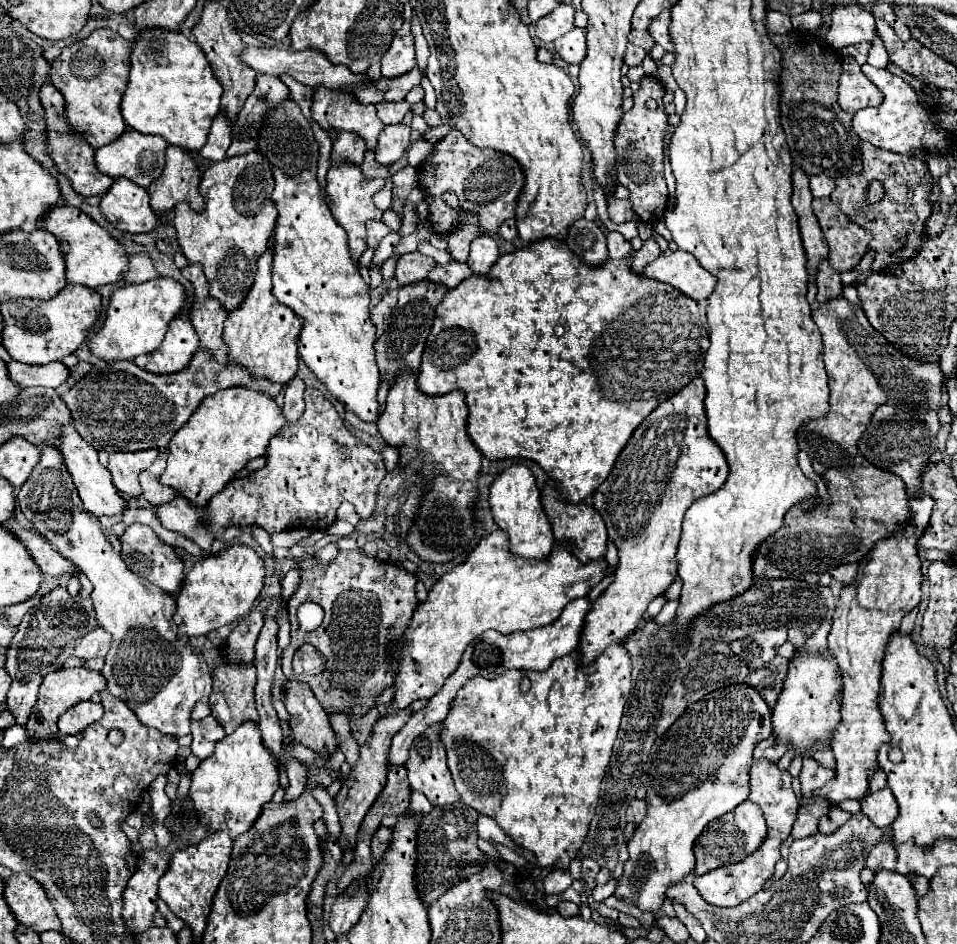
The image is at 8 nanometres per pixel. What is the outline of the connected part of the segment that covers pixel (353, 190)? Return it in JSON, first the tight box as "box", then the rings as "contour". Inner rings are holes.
{"box":[326,161,384,263],"contour":[[[340,161],[340,163],[330,165],[326,181],[328,181],[326,193],[332,199],[332,207],[330,209],[334,213],[334,219],[346,229],[350,255],[352,255],[352,261],[356,263],[358,257],[362,255],[362,251],[366,249],[366,229],[364,229],[364,223],[370,221],[370,219],[376,219],[376,221],[382,219],[382,211],[374,205],[372,197],[374,197],[374,193],[378,193],[384,187],[384,179],[368,179],[368,177],[362,175],[360,165],[348,163],[348,161]]]}

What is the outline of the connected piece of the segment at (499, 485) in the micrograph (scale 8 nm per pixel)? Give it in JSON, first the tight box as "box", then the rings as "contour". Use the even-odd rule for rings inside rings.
{"box":[488,465,554,559],"contour":[[[512,465],[504,469],[494,483],[490,485],[490,497],[488,497],[494,521],[500,529],[504,529],[510,537],[510,547],[516,551],[516,555],[526,559],[544,559],[552,547],[554,547],[554,535],[552,535],[552,523],[542,507],[540,501],[540,489],[536,487],[536,479],[532,471],[526,465]]]}

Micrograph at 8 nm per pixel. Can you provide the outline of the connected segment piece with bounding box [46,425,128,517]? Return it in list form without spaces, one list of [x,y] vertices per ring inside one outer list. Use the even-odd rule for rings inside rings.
[[[74,425],[70,427],[64,427],[62,429],[62,437],[46,443],[46,445],[56,445],[60,451],[64,451],[64,459],[66,459],[66,467],[70,467],[70,475],[74,479],[74,485],[78,489],[78,495],[80,499],[84,501],[84,507],[86,511],[90,511],[92,515],[96,517],[102,517],[102,515],[120,515],[128,509],[128,501],[118,493],[118,489],[114,487],[112,483],[112,475],[108,471],[108,467],[100,465],[98,461],[98,451],[86,443],[74,429]]]

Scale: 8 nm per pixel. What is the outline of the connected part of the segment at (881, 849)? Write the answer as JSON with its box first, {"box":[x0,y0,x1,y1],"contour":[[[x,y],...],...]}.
{"box":[866,839,896,871],"contour":[[[882,839],[870,849],[866,857],[866,867],[870,867],[872,871],[880,871],[880,869],[894,871],[896,869],[896,849],[890,839]]]}

